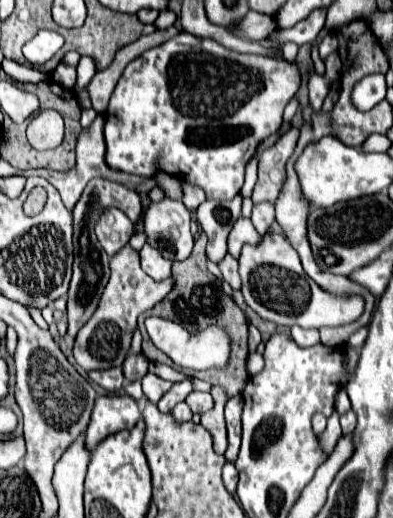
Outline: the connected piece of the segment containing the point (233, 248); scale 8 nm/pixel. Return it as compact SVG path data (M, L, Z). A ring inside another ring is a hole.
M240 218L232 226L232 232L228 234L228 252L238 258L244 244L258 244L258 242L260 242L260 234L252 226L250 218Z

